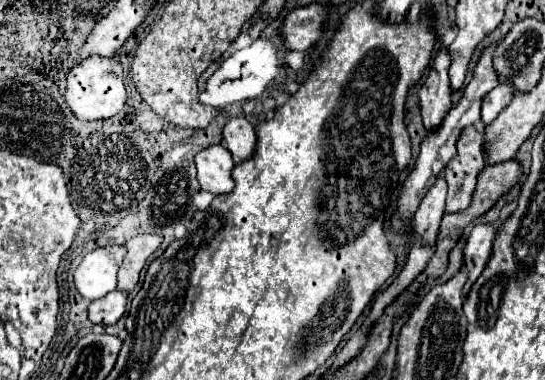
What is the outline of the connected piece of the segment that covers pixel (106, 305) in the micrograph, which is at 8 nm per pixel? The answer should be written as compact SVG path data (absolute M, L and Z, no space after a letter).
M113 290L105 298L99 298L99 300L91 302L89 310L87 310L87 316L93 324L109 326L109 324L115 324L123 316L125 304L127 304L127 294L119 292L119 290Z

